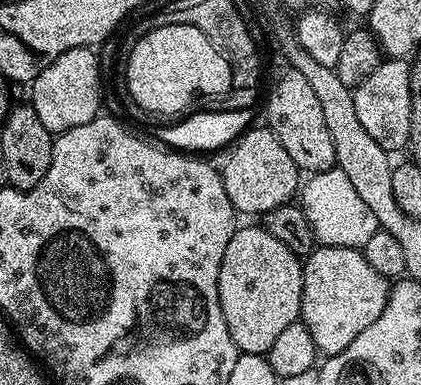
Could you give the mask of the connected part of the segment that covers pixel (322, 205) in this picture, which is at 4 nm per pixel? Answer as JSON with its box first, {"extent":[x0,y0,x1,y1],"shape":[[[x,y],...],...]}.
{"extent":[301,166,373,249],"shape":[[[338,166],[328,172],[317,172],[306,177],[301,188],[301,207],[305,218],[309,218],[309,226],[313,226],[313,234],[320,245],[362,249],[363,244],[369,242],[373,231],[369,206],[357,198],[353,182],[345,178],[345,170]]]}

